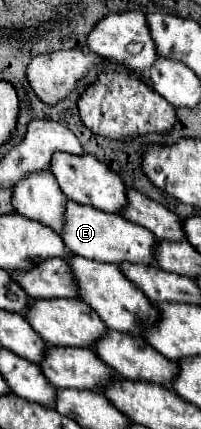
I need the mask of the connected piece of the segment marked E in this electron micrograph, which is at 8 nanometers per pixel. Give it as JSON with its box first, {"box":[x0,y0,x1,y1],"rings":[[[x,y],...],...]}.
{"box":[61,200,155,264],"rings":[[[67,200],[65,204],[65,224],[63,224],[61,238],[69,252],[89,260],[115,262],[115,264],[121,264],[121,262],[153,264],[155,236],[149,230],[125,220],[121,214],[101,212],[97,208],[89,208],[73,200]]]}

